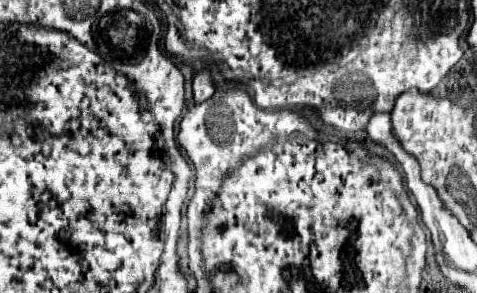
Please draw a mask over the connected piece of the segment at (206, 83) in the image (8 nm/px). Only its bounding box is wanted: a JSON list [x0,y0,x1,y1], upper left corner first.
[193,70,215,102]

